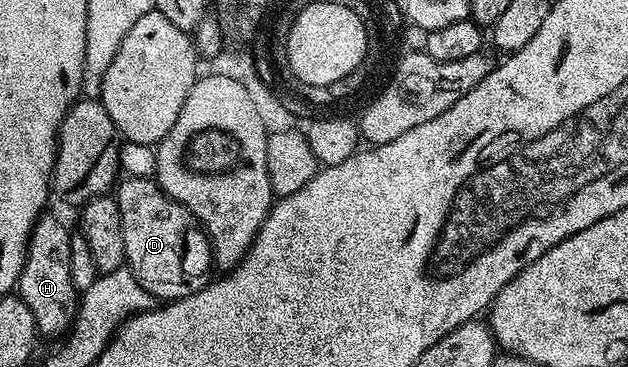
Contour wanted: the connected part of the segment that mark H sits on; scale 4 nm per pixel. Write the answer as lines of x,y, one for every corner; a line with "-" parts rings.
38,218
27,245
27,259
19,277
17,293
29,304
29,312
35,317
35,328
40,335
50,340
58,339
71,329
75,318
77,291
73,276
69,276
69,252
71,251
70,229
63,227
59,218

